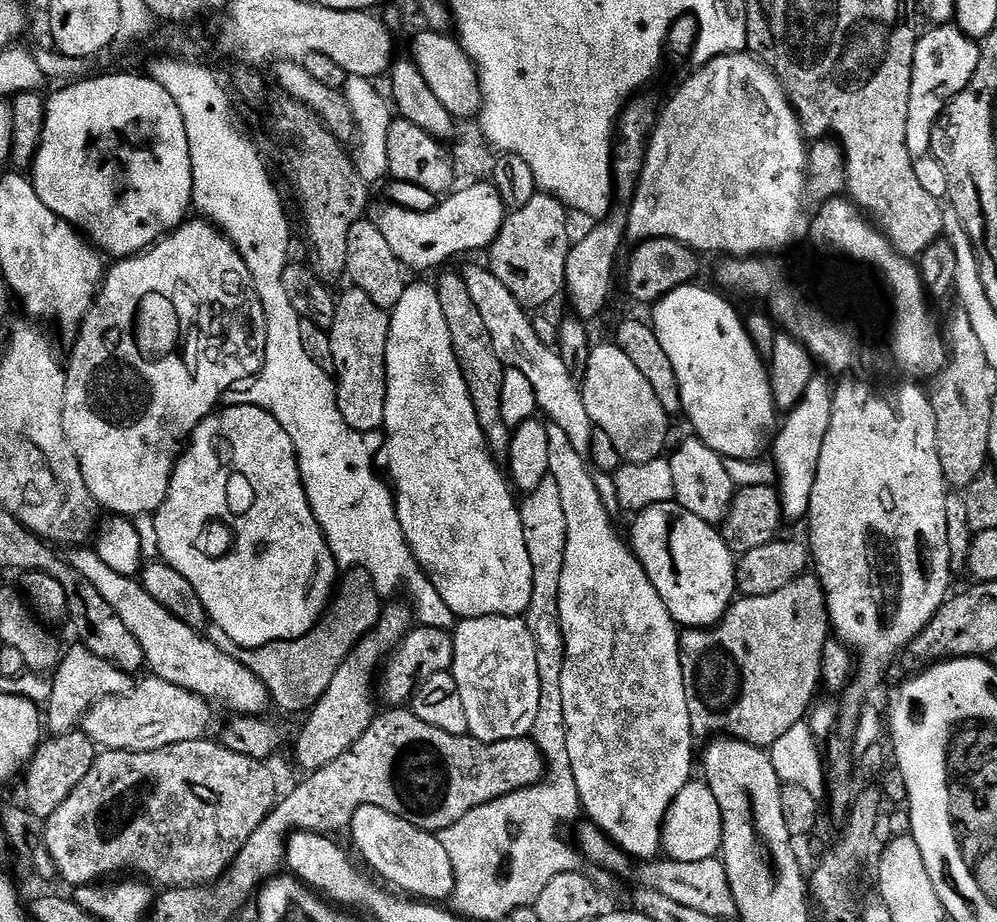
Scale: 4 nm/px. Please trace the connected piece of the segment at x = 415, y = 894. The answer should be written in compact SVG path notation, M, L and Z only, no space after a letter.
M378 806L359 808L352 819L351 832L361 858L381 881L389 880L384 882L393 889L401 888L396 890L420 902L444 902L451 897L456 879L450 854L446 854L446 846L442 846L437 833L418 830L418 826L410 826L410 822L401 816L390 814Z

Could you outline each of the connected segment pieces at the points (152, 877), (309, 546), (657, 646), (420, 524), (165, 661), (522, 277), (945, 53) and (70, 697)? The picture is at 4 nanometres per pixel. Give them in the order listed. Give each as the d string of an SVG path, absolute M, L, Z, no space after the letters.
M212 738L195 740L194 742L178 742L158 750L149 752L109 752L101 751L97 755L94 766L90 766L90 774L78 782L74 794L54 810L54 814L44 825L46 830L46 846L50 846L50 858L54 858L57 877L71 886L92 886L105 878L112 878L115 872L128 872L133 877L147 882L160 890L172 888L194 888L197 886L212 886L228 871L236 861L236 855L250 842L250 836L272 812L278 803L276 796L276 776L268 769L263 760L246 758L246 754L234 754L234 750L226 750L226 746Z
M237 402L233 408L223 408L213 412L198 425L180 459L176 461L170 490L166 494L162 506L154 513L158 530L159 559L174 570L178 570L178 574L182 574L182 578L186 578L186 582L190 582L190 586L194 586L194 594L198 594L198 598L202 598L202 606L208 613L209 621L222 626L222 630L226 630L228 638L239 648L261 648L270 642L297 640L305 636L319 622L324 614L324 609L328 607L338 583L338 565L318 522L314 518L310 502L306 498L306 490L296 457L296 447L290 434L286 434L286 430L282 430L278 418L274 418L266 410L253 404Z
M548 424L550 438L550 466L548 474L558 482L559 497L562 500L562 511L566 514L566 558L562 562L561 588L558 594L558 610L560 611L560 633L564 635L564 665L562 666L562 714L566 714L566 750L570 750L570 766L574 774L574 782L580 791L580 807L583 815L591 823L608 835L612 843L619 846L625 856L633 861L651 862L661 855L662 830L664 819L678 794L690 781L692 776L692 715L686 702L686 686L680 665L680 632L678 625L672 621L670 610L662 598L658 598L658 590L650 582L646 570L640 565L640 559L627 543L620 541L616 533L613 517L603 508L595 486L593 469L589 461L574 450L565 431L559 426Z
M416 282L405 285L402 298L398 298L398 306L390 310L390 334L386 342L386 366L388 367L388 389L386 390L386 418L382 429L382 464L388 467L387 479L390 481L392 495L396 502L398 522L402 526L402 534L410 546L413 558L428 575L428 580L442 594L442 602L454 610L458 618L473 620L483 616L519 616L523 617L531 602L531 588L534 586L530 553L526 550L526 539L523 537L523 522L520 517L521 505L514 495L509 477L495 464L494 453L488 447L488 439L484 437L482 426L478 422L478 414L474 410L474 402L470 398L470 390L466 386L466 378L460 369L458 358L454 354L454 346L450 342L450 330L446 326L446 314L442 314L442 305L438 302L435 285Z
M76 546L67 553L66 559L82 578L89 580L110 602L110 607L122 618L126 630L138 638L138 646L142 646L145 665L150 669L151 675L157 680L165 680L174 686L182 686L182 690L195 692L203 700L213 705L221 704L229 708L229 713L243 714L245 716L259 716L270 708L270 697L266 686L242 662L235 660L230 654L218 650L203 631L192 628L182 622L166 606L154 602L150 594L146 594L144 585L139 579L131 576L119 576L98 558L98 554L88 546Z
M537 194L526 206L511 209L504 217L504 225L487 253L487 263L493 274L514 294L526 310L548 305L565 291L566 262L574 243L568 233L569 209L564 203L547 194Z
M955 23L932 26L929 32L919 37L914 50L914 70L910 82L910 118L906 118L906 146L914 161L914 174L918 174L918 183L938 201L943 201L948 195L946 170L930 154L932 150L932 131L937 120L944 113L945 107L959 92L966 90L970 78L974 78L974 70L978 70L980 61L980 44L973 37L967 36Z
M75 647L63 653L60 667L55 669L51 679L52 696L46 705L46 728L52 731L49 733L53 737L65 736L67 732L73 731L97 700L103 700L105 696L123 696L134 687L133 677L129 673L98 658L89 648Z

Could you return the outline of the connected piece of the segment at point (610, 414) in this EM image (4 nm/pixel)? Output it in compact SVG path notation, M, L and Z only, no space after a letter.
M615 342L597 343L591 349L582 379L582 391L592 423L614 441L621 461L641 464L665 455L670 414L662 410L662 402L658 402L650 382L646 382L638 366L630 362L630 358Z

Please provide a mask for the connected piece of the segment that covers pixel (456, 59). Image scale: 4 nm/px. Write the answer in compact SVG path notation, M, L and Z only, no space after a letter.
M423 31L417 34L416 41L412 44L410 59L418 66L422 78L426 78L426 86L430 86L431 92L438 97L438 102L442 102L442 106L446 106L446 110L450 110L457 121L464 122L471 116L473 119L484 102L484 95L480 92L480 76L474 62L460 45L459 39L442 32Z

